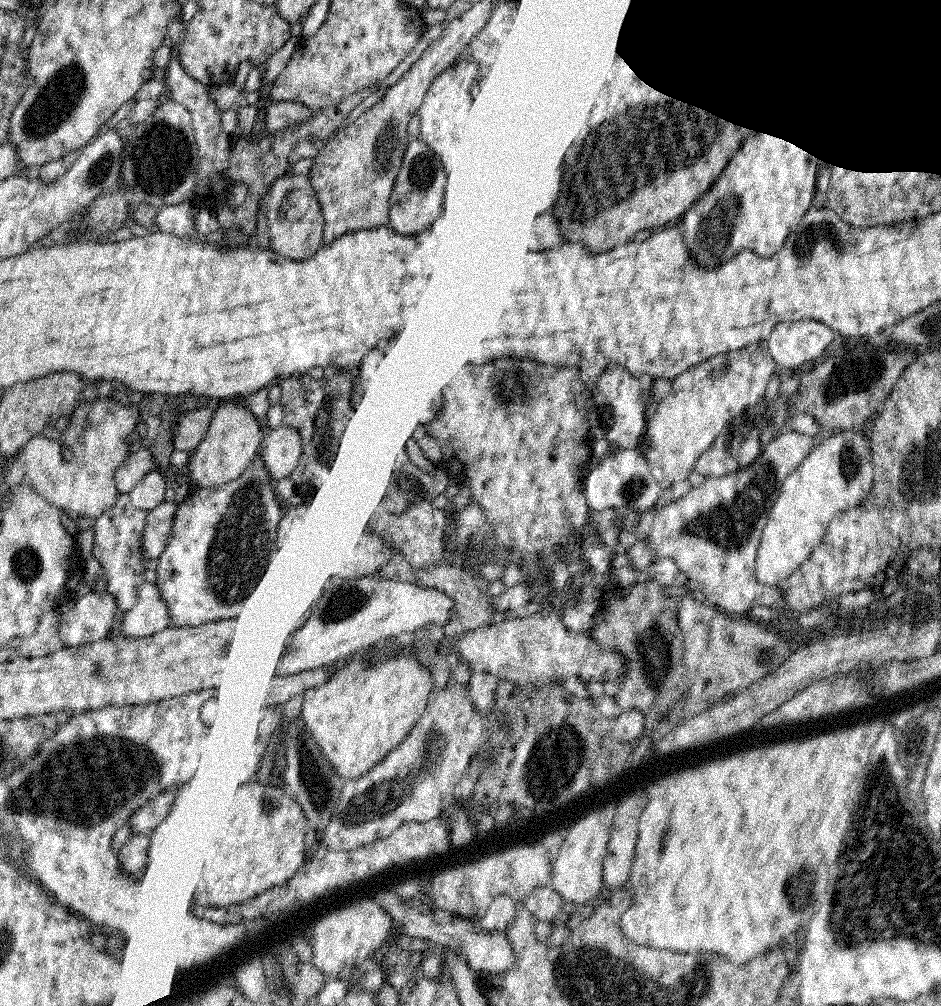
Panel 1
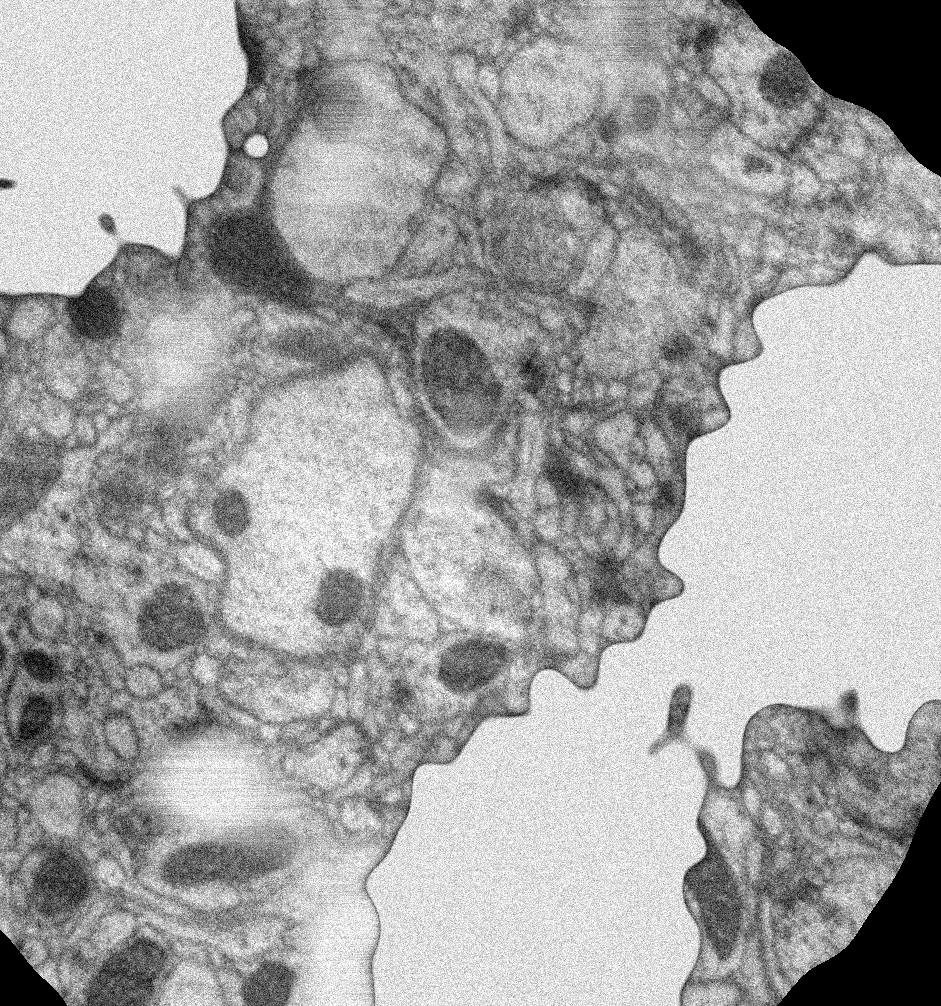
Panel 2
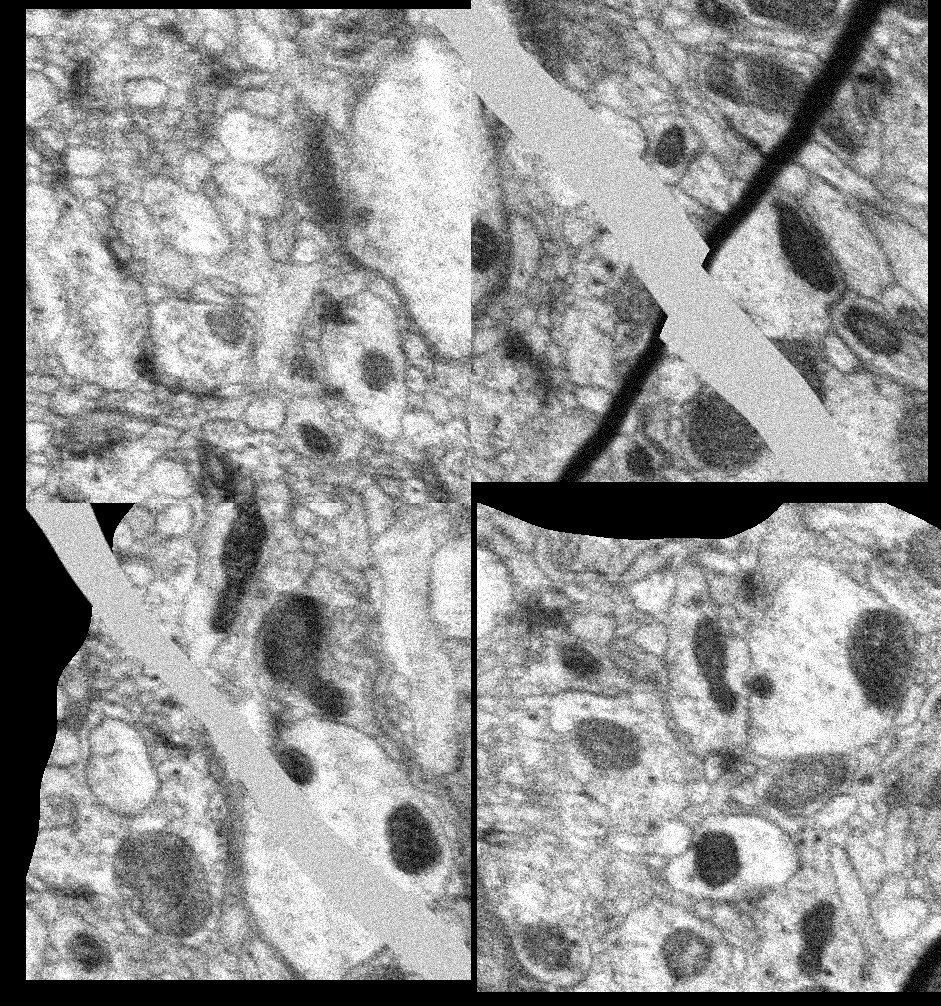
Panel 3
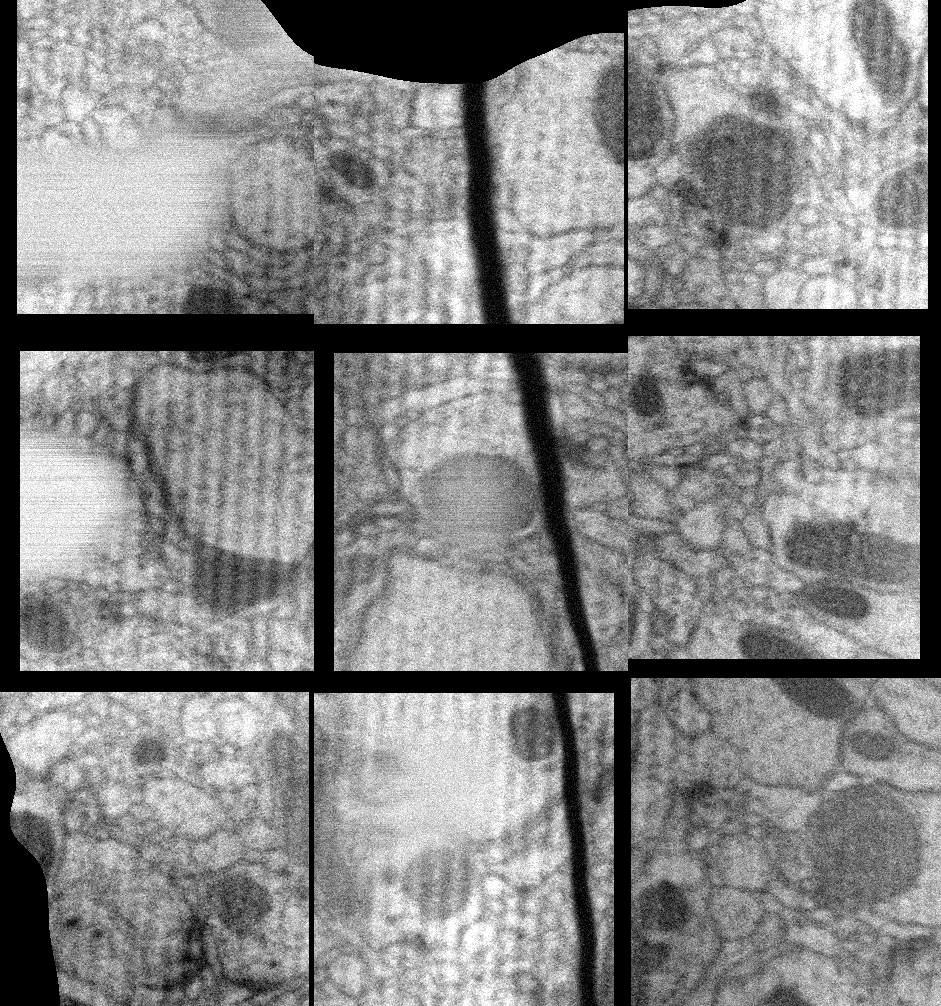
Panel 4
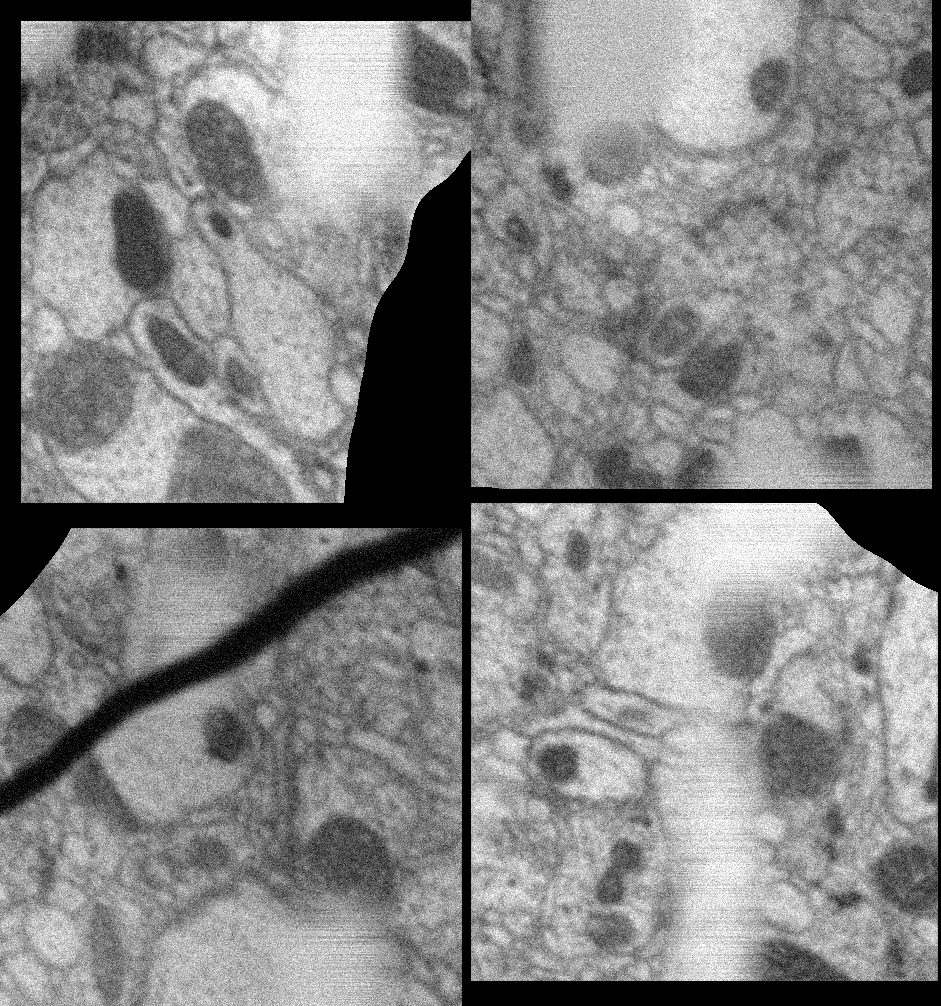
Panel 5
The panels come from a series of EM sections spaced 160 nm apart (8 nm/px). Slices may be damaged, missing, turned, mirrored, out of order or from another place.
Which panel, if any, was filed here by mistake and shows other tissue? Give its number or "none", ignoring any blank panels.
1

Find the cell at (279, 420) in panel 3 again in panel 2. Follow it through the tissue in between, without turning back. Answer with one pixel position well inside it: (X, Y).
(45, 618)

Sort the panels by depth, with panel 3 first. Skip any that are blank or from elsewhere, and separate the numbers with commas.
3, 5, 4, 2

